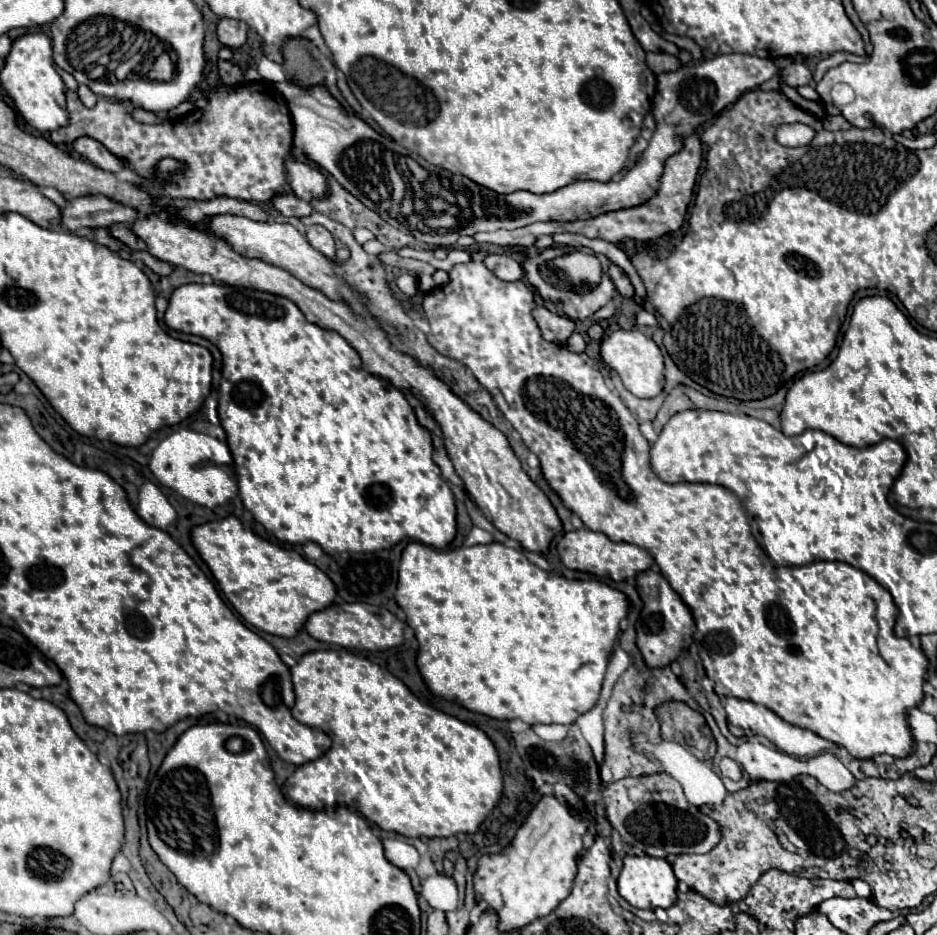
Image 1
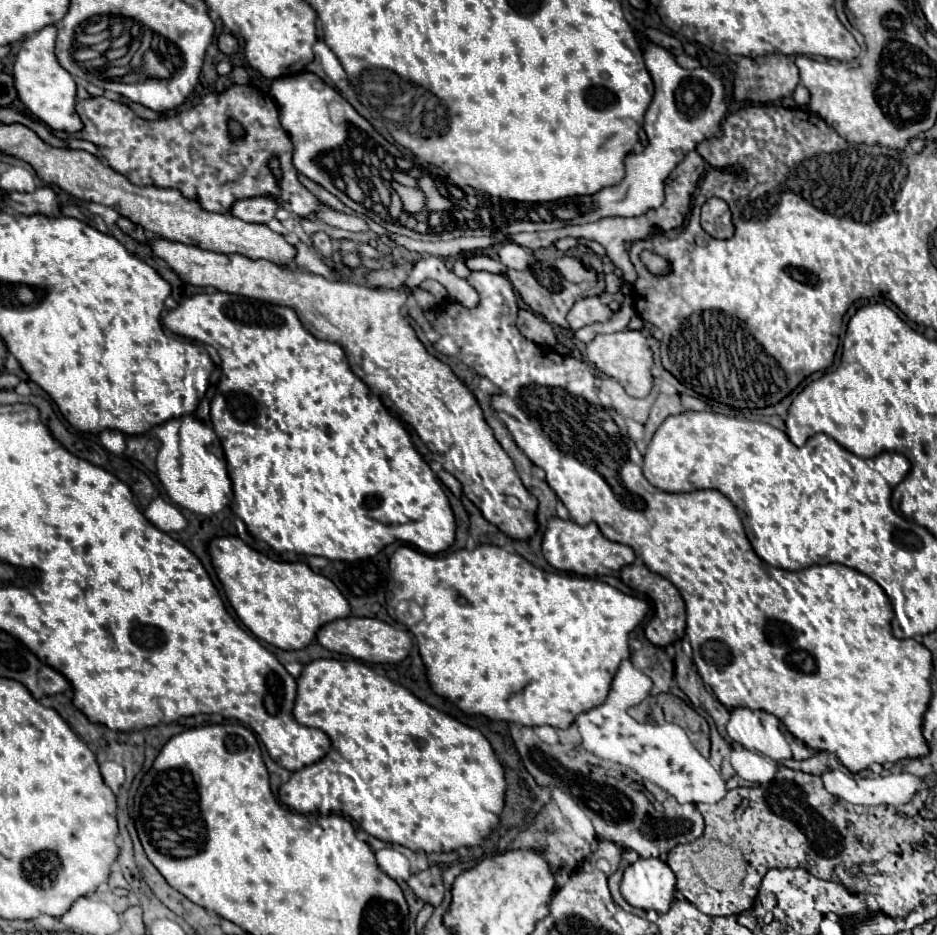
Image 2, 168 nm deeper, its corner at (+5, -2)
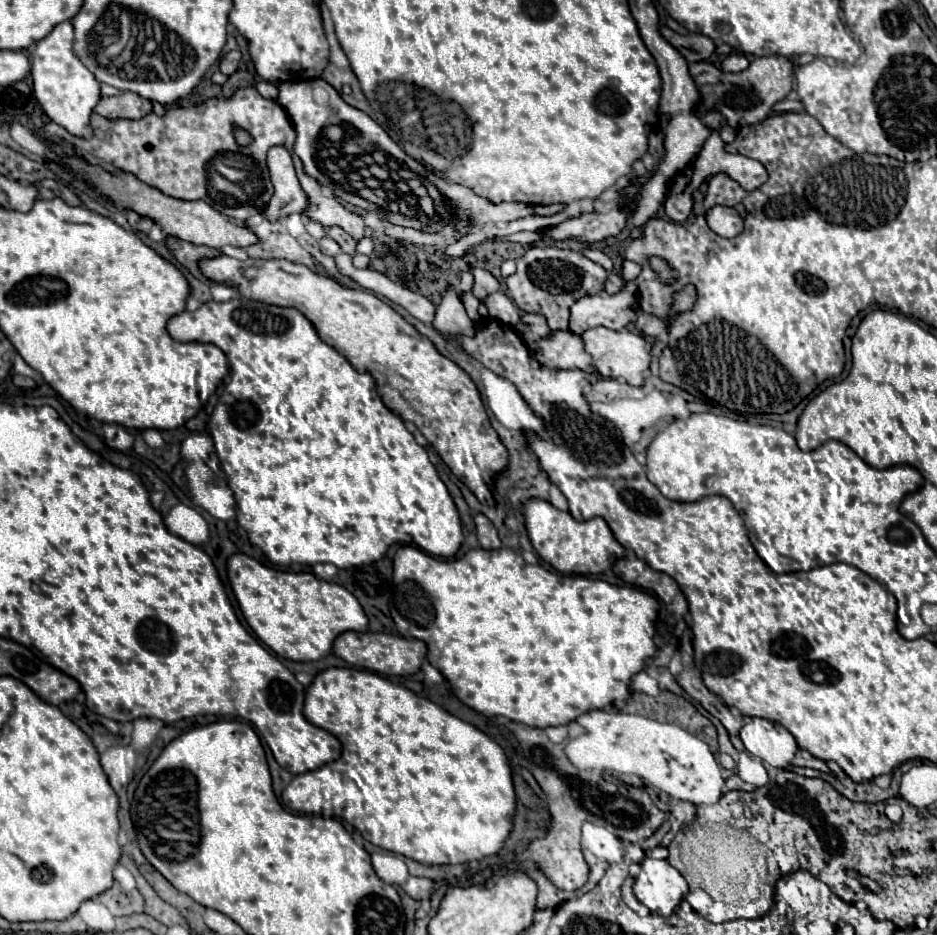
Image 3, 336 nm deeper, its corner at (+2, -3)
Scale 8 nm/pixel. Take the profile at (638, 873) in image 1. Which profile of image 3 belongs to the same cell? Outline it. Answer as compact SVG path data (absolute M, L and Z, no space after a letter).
M645 858L641 862L641 872L635 878L633 890L641 904L667 918L687 896L689 886L667 860Z

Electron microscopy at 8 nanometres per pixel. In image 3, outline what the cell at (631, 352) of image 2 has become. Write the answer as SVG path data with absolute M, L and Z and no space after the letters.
M605 326L589 328L581 334L585 350L591 354L597 372L603 378L625 378L631 386L641 386L645 380L645 372L649 372L651 354L647 350L647 342L641 334L631 330L609 330Z

